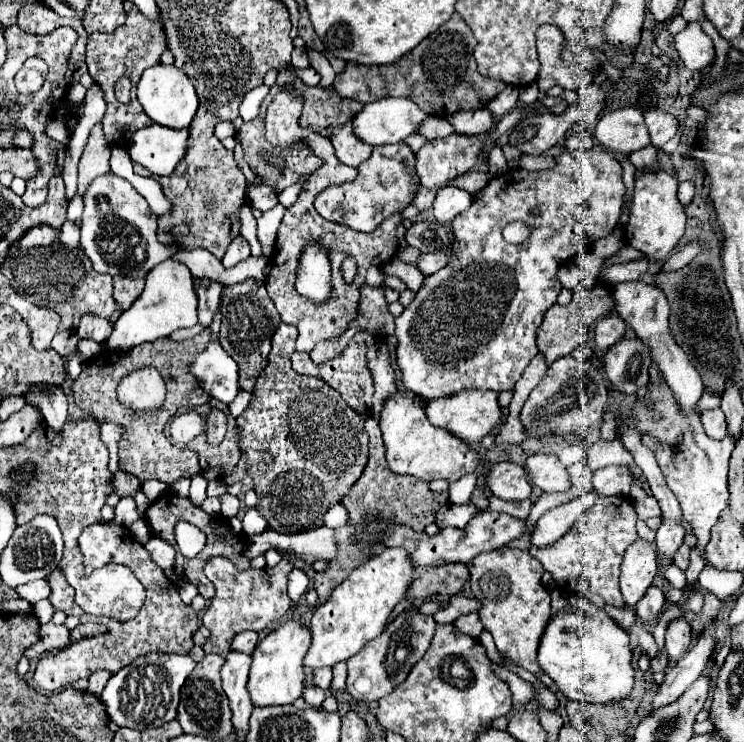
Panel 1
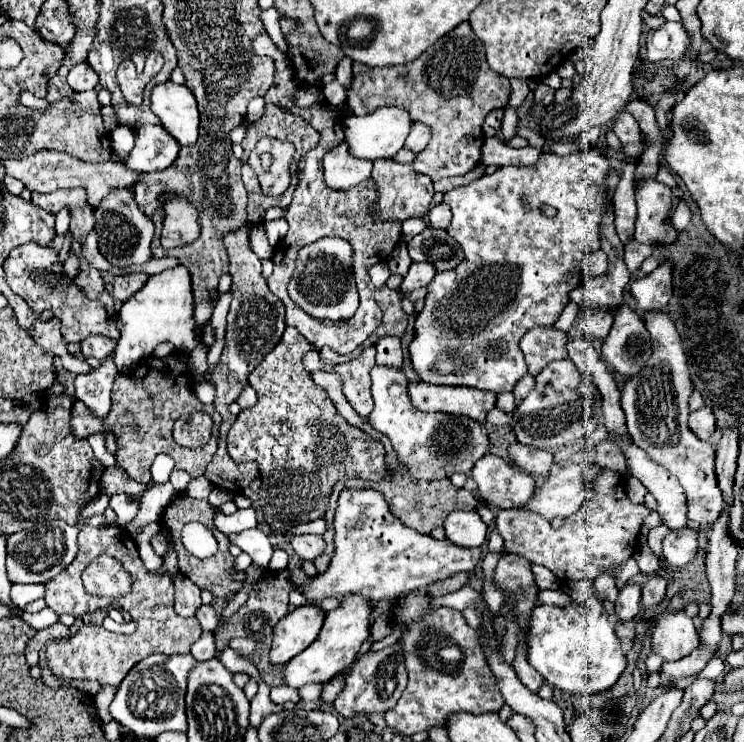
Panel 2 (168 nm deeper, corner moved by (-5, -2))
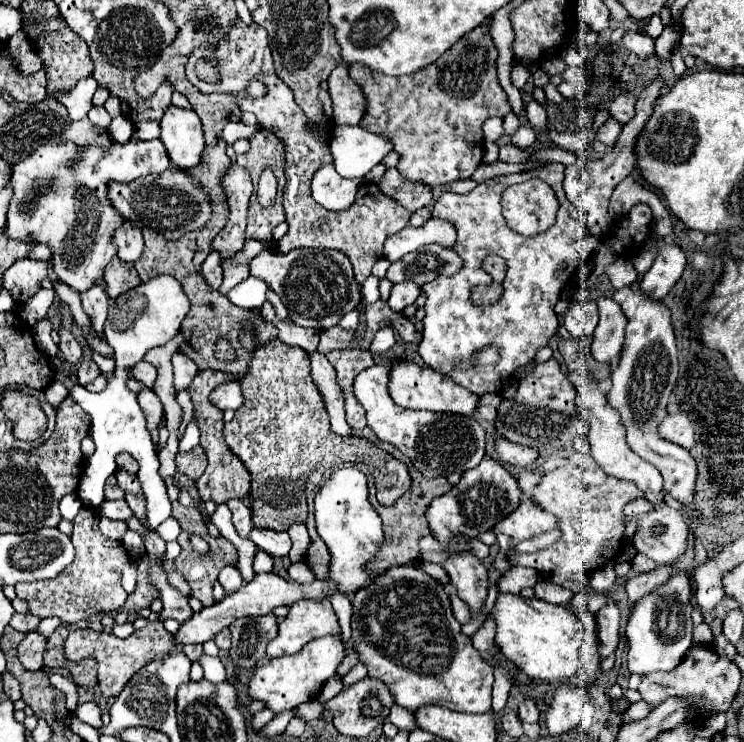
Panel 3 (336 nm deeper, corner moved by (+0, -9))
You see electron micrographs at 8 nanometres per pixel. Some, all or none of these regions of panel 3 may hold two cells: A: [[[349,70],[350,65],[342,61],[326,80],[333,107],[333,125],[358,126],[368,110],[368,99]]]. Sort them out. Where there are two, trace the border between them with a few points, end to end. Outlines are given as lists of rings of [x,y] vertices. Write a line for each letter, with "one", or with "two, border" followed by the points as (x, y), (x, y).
A: one

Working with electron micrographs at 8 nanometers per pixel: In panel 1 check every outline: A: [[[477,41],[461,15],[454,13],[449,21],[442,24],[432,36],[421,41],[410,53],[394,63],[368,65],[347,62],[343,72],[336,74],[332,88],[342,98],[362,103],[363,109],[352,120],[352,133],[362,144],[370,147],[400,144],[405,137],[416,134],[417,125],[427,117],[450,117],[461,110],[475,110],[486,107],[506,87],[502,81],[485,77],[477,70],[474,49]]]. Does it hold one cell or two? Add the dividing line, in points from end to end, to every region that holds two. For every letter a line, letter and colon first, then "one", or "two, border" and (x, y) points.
A: two, border (364, 106), (372, 100), (382, 97), (407, 96), (429, 116)

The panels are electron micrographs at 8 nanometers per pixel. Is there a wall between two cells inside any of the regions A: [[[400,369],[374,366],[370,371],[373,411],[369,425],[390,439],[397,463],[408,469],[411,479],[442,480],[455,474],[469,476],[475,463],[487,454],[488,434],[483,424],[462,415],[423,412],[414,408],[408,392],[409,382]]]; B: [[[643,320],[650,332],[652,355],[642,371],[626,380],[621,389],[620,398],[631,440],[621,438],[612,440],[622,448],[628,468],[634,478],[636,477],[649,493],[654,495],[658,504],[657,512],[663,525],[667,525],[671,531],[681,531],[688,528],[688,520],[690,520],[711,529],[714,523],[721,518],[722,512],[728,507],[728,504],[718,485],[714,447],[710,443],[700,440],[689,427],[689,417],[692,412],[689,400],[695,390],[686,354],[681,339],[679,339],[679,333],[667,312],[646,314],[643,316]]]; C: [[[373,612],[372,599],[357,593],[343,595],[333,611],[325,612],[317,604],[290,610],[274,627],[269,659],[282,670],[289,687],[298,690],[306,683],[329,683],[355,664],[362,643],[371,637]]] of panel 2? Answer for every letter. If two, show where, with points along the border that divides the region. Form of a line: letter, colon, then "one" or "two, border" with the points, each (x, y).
A: one
B: two, border (630, 440), (678, 481), (686, 500), (686, 516), (688, 519)
C: two, border (325, 612), (319, 633), (315, 639), (280, 669)

